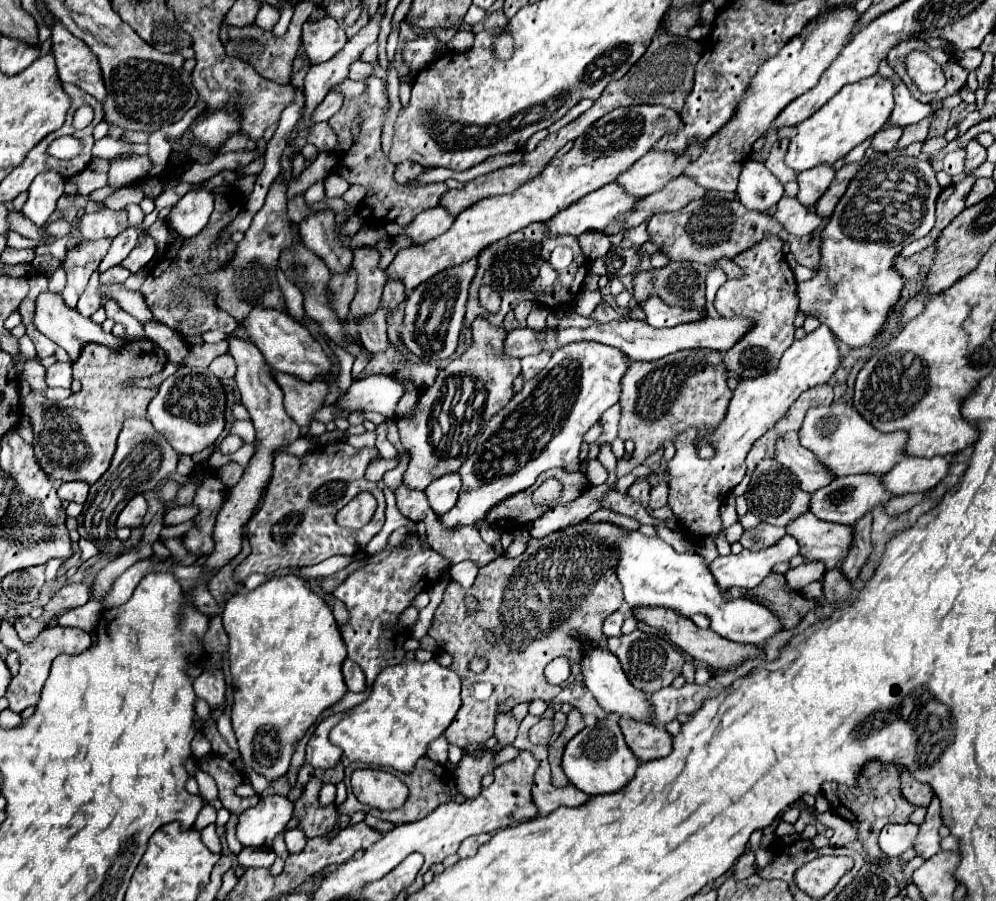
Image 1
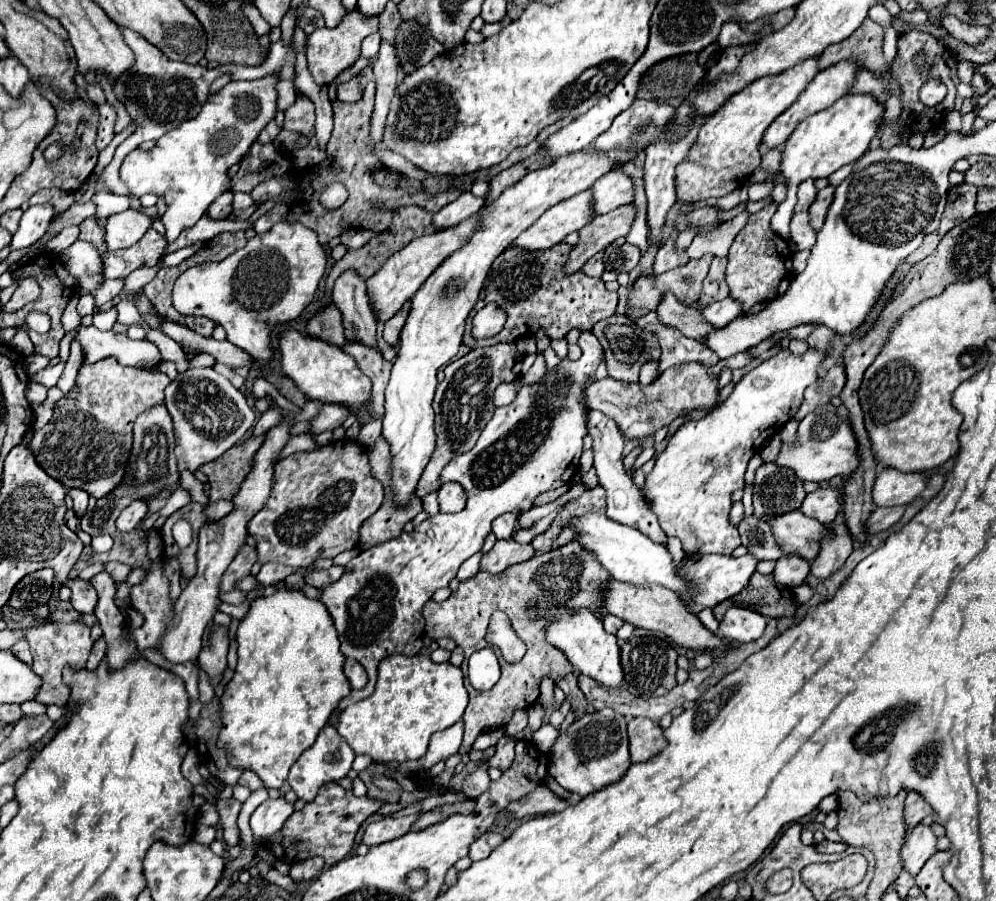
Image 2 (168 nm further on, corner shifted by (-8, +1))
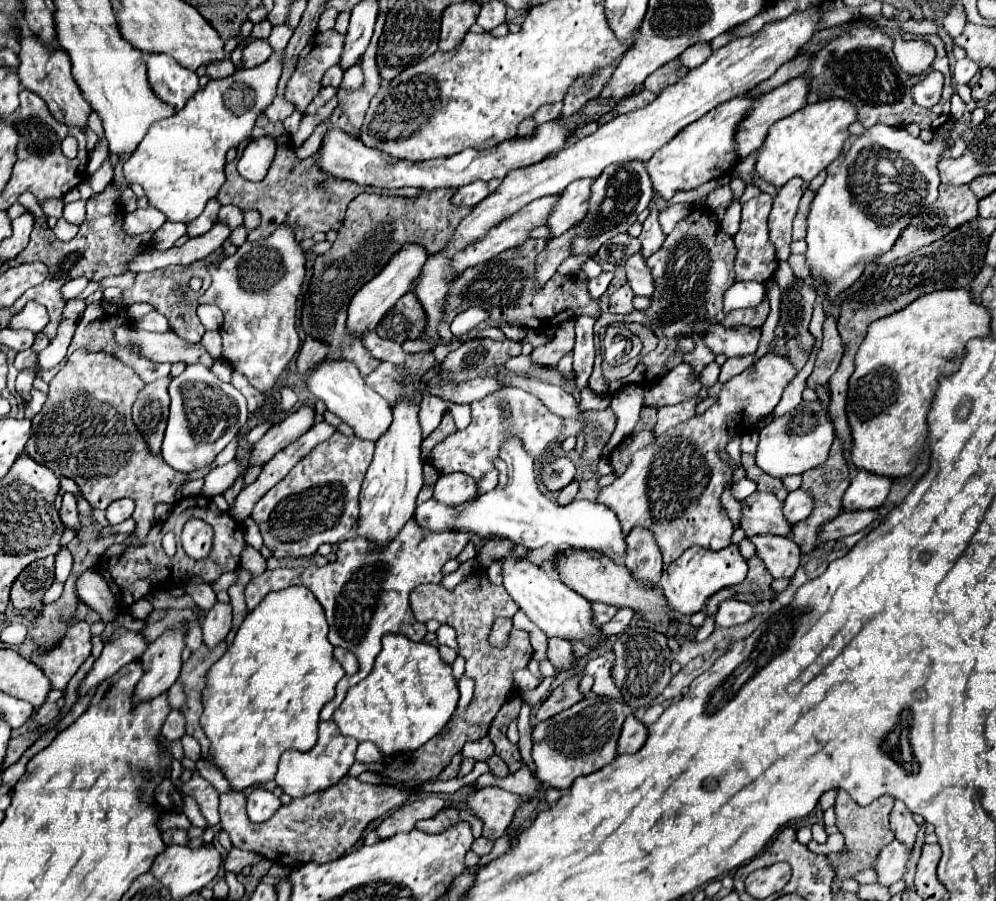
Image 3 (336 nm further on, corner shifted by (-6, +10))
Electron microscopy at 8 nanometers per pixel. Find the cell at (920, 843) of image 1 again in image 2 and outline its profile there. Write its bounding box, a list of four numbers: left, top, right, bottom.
[902,825,936,875]

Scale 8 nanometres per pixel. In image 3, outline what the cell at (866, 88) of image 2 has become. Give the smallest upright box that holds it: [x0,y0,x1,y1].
[806,22,954,130]

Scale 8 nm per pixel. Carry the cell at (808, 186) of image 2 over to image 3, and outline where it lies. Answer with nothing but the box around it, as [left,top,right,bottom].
[768,178,802,260]

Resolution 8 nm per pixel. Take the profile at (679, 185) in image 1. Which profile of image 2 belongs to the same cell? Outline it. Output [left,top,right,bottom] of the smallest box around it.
[566,203,638,273]

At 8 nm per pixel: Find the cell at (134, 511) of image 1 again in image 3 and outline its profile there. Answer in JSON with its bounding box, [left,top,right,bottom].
[106,498,134,526]

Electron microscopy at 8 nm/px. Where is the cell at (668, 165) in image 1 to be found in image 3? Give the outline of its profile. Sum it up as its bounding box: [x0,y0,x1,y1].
[546,178,594,238]

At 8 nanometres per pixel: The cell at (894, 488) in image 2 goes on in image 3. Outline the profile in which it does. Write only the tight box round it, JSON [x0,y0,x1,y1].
[842,472,890,510]

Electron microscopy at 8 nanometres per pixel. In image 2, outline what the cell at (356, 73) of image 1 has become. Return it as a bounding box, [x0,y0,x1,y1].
[338,73,362,101]

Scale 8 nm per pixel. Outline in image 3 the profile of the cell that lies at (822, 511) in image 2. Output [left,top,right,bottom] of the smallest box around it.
[782,490,814,526]

